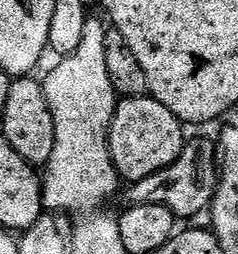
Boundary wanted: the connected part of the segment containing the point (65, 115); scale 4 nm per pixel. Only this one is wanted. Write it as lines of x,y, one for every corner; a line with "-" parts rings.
97,16
89,17
79,48
64,55
58,61
61,63
43,78
47,108
51,108
55,120
55,152
51,152
51,160
43,170
43,206
49,212
93,214
119,185
109,151
109,129
119,95
107,73
107,26
102,22

